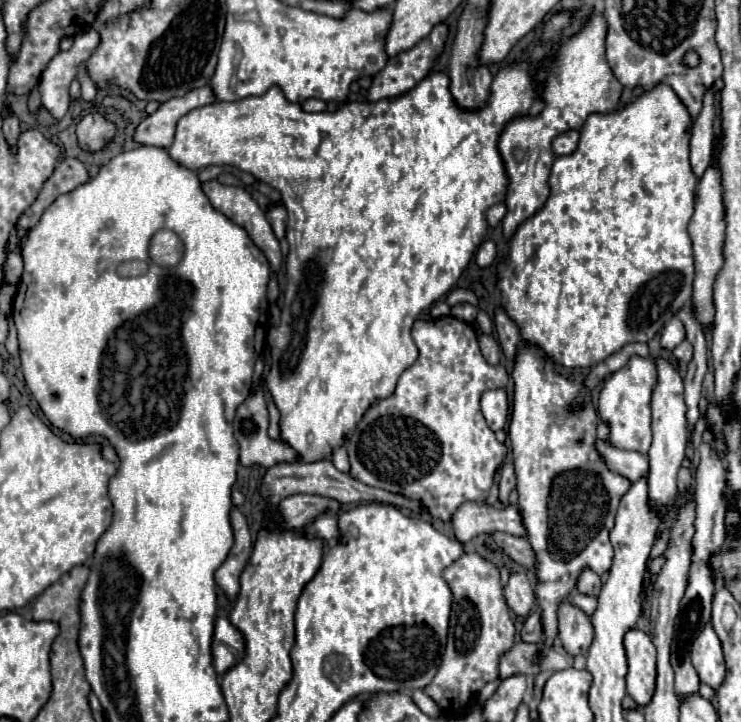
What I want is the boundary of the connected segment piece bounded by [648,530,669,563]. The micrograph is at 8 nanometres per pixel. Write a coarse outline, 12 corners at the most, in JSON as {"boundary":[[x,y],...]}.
{"boundary":[[666,530],[656,539],[648,563],[663,554],[669,541]]}

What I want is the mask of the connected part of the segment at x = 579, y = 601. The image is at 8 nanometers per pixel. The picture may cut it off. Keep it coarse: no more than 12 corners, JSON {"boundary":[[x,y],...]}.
{"boundary":[[573,594],[571,602],[587,616],[595,612],[597,598],[587,594]]}

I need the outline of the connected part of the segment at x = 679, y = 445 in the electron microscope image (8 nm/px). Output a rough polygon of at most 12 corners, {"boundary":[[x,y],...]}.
{"boundary":[[655,360],[649,498],[663,510],[677,494],[687,446],[683,378]]}

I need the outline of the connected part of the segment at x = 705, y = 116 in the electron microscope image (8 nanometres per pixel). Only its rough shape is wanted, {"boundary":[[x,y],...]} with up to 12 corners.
{"boundary":[[713,90],[691,132],[691,168],[697,178],[713,154]]}

